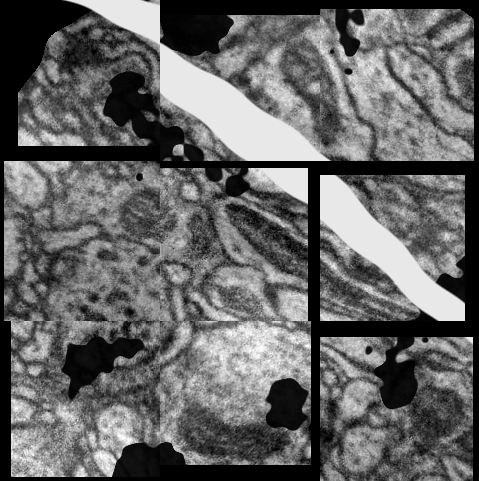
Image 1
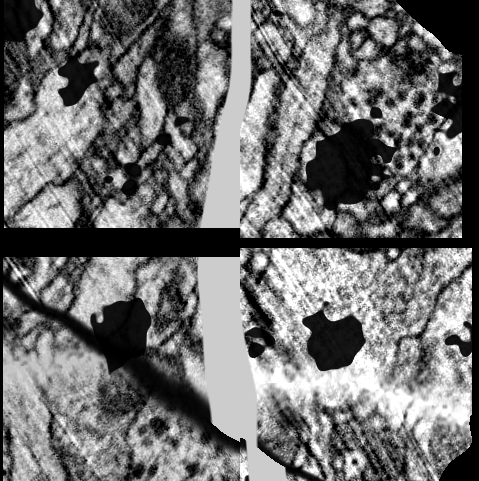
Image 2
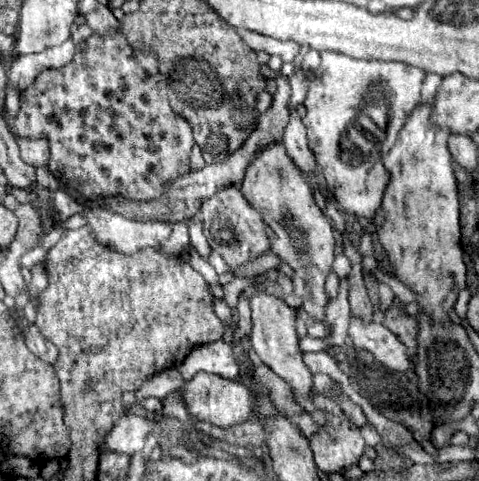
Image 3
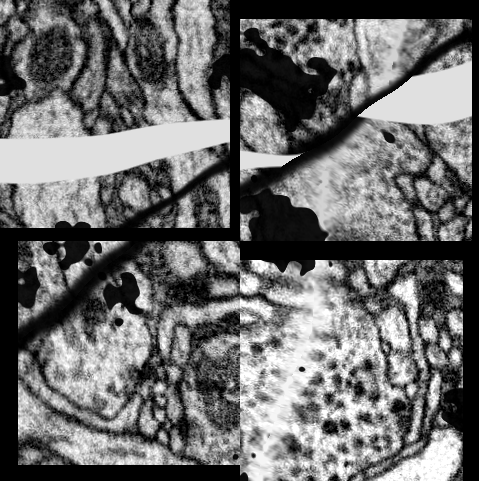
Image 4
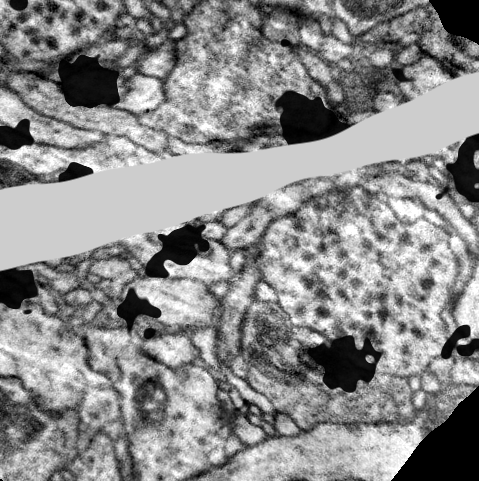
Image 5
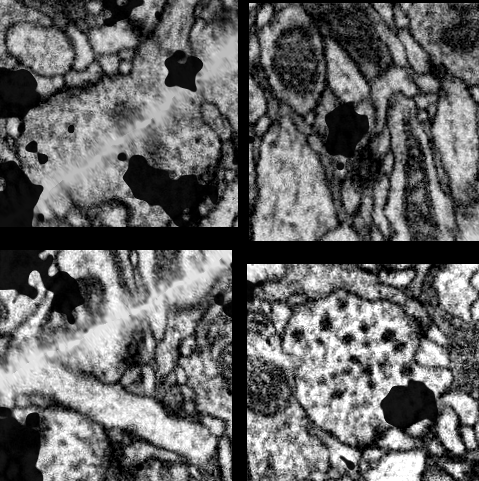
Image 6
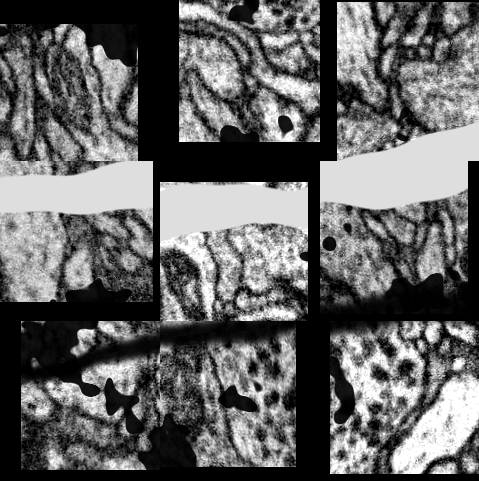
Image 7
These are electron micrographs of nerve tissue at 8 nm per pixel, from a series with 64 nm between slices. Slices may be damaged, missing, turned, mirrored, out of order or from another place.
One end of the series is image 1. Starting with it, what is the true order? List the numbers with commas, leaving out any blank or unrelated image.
1, 6, 3, 2, 5, 4, 7

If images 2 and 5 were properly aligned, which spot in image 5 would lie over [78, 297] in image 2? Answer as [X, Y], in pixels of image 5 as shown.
[183, 329]

